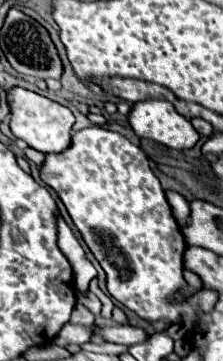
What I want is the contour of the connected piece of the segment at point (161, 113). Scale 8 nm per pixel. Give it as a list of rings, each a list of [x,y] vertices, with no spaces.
[[[140,101],[132,107],[128,121],[142,139],[158,141],[172,149],[190,149],[200,135],[168,101]]]

